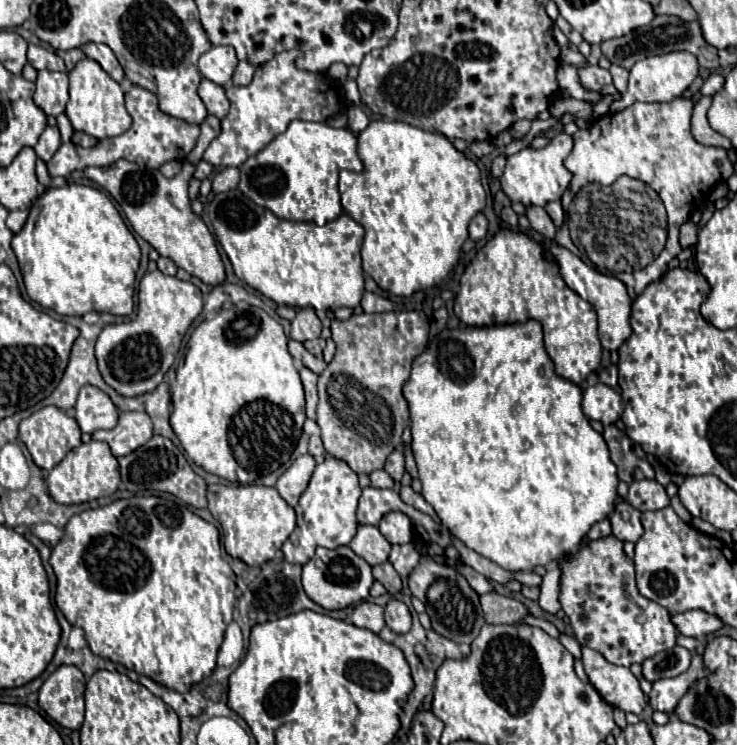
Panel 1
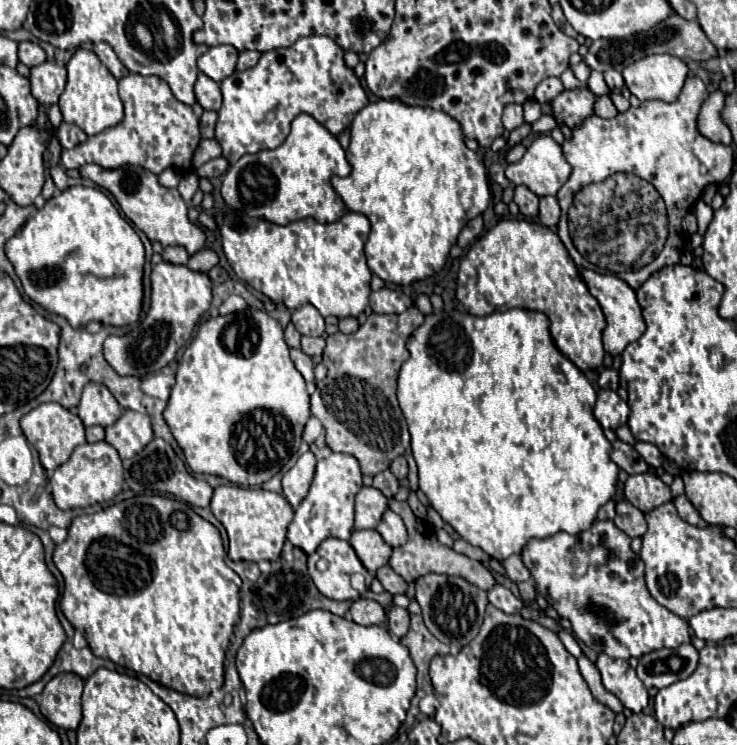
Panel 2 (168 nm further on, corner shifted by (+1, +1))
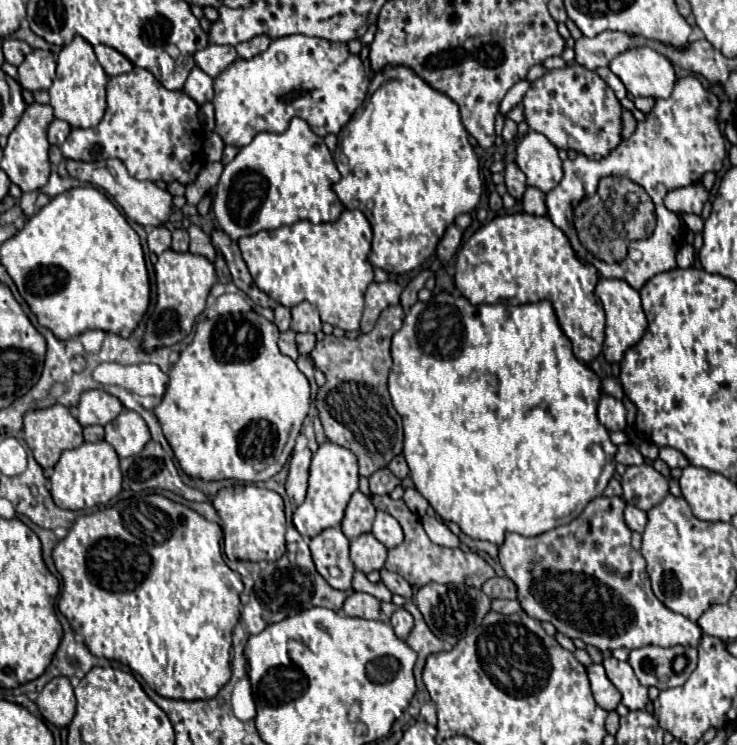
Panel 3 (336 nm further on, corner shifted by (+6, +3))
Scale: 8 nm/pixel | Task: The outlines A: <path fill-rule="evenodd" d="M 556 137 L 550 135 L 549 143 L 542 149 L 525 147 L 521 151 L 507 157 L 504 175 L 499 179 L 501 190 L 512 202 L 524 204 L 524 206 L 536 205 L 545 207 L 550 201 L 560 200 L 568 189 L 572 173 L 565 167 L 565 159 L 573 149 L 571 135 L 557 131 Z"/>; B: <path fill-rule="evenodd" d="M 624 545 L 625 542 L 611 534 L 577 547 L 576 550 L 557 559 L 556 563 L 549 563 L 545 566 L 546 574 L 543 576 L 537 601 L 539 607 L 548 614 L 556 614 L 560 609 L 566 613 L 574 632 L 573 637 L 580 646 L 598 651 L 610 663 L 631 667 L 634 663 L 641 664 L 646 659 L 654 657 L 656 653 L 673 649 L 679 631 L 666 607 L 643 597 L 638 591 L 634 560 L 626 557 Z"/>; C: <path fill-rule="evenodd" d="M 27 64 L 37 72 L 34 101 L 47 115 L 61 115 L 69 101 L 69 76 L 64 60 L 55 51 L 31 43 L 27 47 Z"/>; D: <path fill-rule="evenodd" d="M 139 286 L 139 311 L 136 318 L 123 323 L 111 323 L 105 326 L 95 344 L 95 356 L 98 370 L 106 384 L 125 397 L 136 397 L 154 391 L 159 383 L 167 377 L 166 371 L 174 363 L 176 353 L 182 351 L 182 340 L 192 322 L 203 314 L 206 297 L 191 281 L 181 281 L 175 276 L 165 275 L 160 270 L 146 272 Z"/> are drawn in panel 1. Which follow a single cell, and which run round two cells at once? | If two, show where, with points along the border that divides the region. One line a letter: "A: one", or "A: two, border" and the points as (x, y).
A: one
B: two, border (556, 562), (560, 573), (558, 578), (558, 600), (561, 608)
C: two, border (36, 71), (49, 69), (66, 72)
D: one

